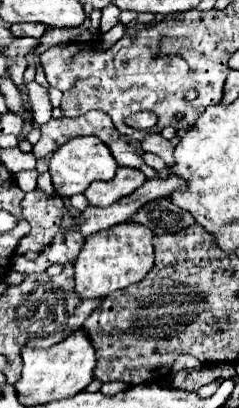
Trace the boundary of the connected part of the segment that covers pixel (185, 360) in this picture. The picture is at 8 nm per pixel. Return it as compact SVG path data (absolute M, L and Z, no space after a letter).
M182 354L182 356L178 356L178 360L174 362L172 372L178 372L178 370L182 370L182 368L202 368L202 362L198 362L194 356Z

